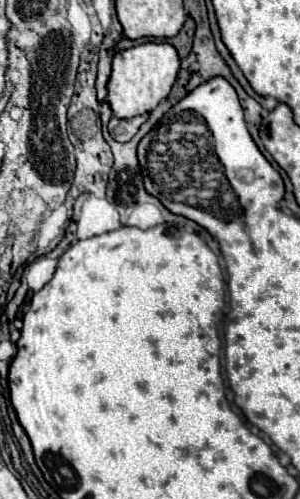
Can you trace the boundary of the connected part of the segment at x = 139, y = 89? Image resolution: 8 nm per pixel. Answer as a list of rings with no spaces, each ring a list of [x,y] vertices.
[[[146,42],[130,50],[116,52],[112,58],[112,74],[106,84],[108,88],[106,102],[110,104],[112,114],[116,118],[132,118],[138,114],[152,112],[158,106],[158,102],[162,102],[170,94],[178,68],[180,58],[170,44]]]

